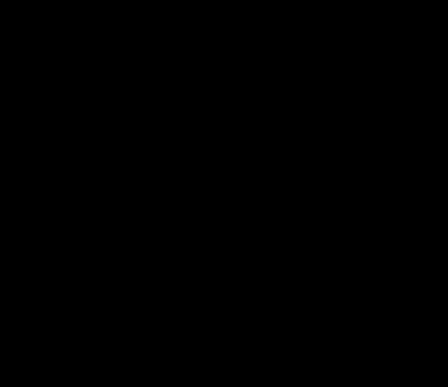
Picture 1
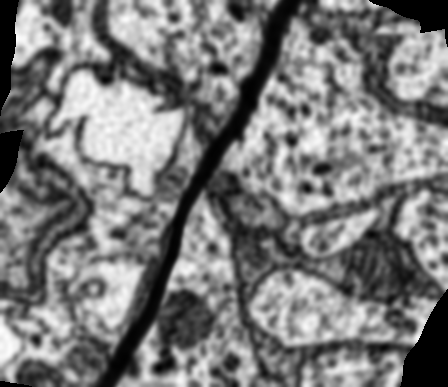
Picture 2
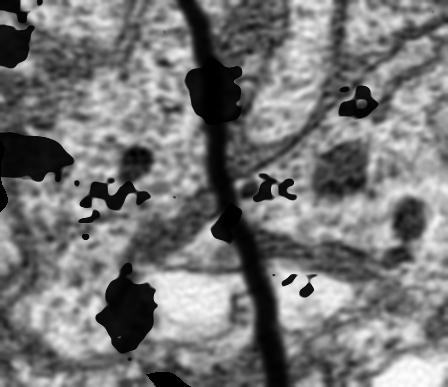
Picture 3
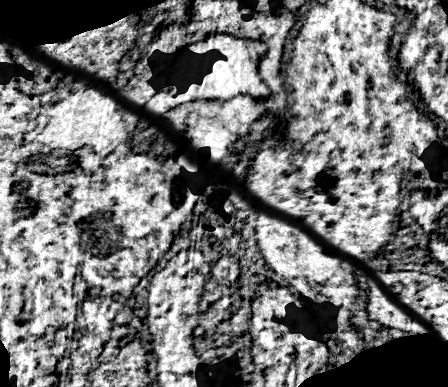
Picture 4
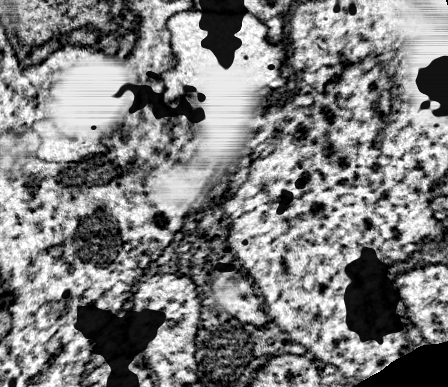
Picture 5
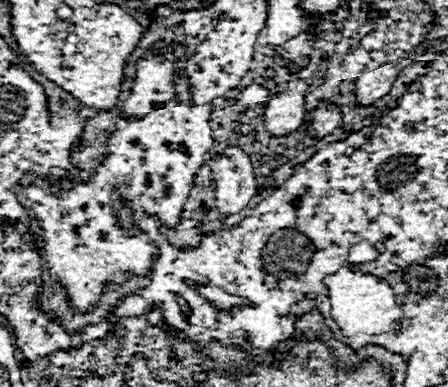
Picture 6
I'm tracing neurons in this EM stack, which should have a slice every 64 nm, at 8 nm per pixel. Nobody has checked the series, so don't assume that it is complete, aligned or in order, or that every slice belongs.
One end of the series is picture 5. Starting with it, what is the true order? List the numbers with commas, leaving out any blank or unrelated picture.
5, 2, 3, 4, 6

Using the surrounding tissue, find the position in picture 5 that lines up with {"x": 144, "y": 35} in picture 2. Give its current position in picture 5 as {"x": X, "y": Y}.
{"x": 312, "y": 48}

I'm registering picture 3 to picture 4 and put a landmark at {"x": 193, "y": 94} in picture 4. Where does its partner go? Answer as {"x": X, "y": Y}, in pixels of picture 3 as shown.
{"x": 212, "y": 278}

